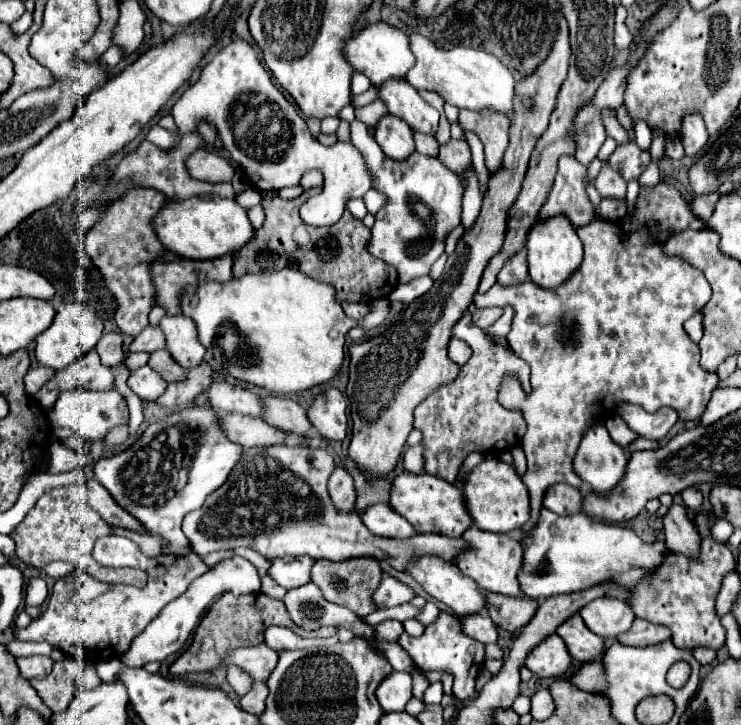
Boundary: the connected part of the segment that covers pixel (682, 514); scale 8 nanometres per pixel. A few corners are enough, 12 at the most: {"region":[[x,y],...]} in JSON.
{"region":[[683,505],[663,517],[665,545],[697,555],[699,535]]}

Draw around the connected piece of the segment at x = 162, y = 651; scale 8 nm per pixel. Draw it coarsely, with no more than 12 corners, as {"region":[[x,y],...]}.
{"region":[[231,557],[203,573],[133,639],[123,661],[163,661],[189,639],[221,593],[261,587],[257,569]]}

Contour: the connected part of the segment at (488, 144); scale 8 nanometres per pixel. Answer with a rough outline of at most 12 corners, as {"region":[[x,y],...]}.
{"region":[[491,109],[459,111],[459,125],[485,145],[485,165],[499,167],[509,117]]}

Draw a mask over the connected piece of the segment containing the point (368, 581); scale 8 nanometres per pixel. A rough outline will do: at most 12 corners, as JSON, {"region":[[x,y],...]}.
{"region":[[375,559],[329,561],[311,567],[327,601],[355,615],[375,611],[381,583]]}

